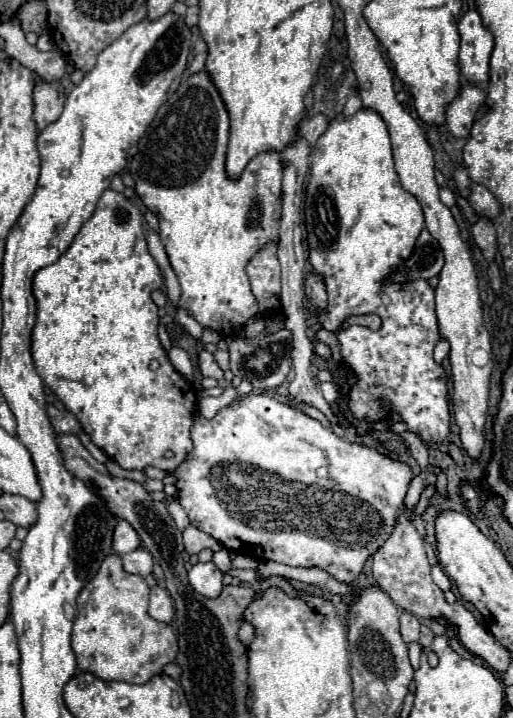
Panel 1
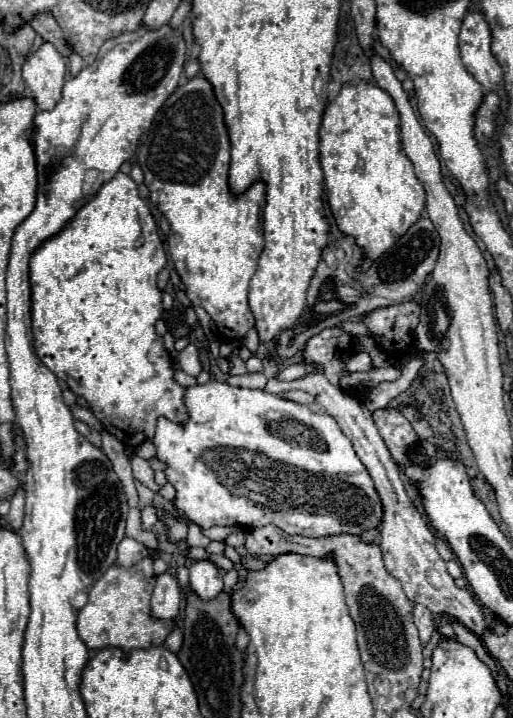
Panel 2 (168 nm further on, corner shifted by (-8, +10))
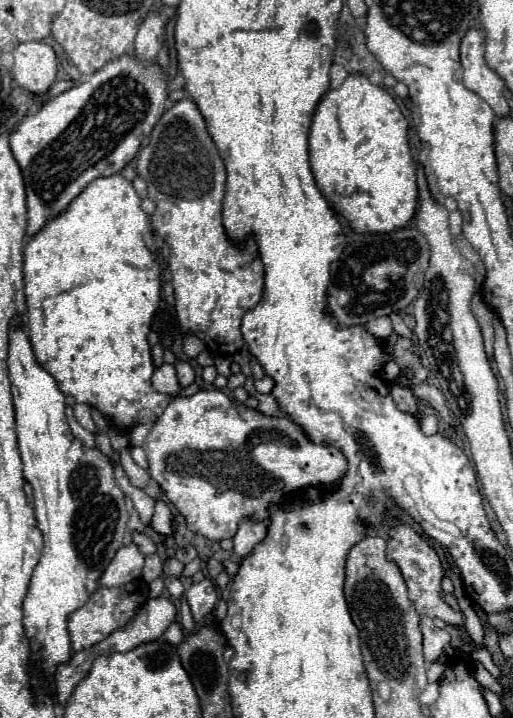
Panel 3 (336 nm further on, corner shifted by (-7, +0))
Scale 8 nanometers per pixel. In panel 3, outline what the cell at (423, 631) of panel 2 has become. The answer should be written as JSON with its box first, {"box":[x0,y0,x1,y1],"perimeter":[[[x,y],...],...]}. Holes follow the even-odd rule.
{"box":[422,617,450,663],"perimeter":[[[422,617],[422,635],[424,635],[424,659],[426,663],[438,661],[444,647],[450,645],[450,633],[438,629],[430,617]]]}

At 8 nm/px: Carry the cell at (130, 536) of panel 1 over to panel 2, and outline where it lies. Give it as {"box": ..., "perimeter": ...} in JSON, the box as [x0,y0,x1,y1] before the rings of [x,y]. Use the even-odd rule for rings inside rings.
{"box":[141,505,159,531],"perimeter":[[[153,505],[141,509],[141,525],[143,525],[145,531],[149,531],[155,525],[157,519],[159,519],[159,515],[157,515],[157,509]]]}

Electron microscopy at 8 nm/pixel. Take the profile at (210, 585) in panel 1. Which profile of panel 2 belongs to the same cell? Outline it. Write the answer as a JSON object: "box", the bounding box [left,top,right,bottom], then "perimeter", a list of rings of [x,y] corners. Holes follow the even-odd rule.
{"box":[189,561,223,599],"perimeter":[[[195,561],[189,567],[189,577],[191,577],[191,589],[201,599],[213,599],[223,591],[221,571],[211,561]]]}

